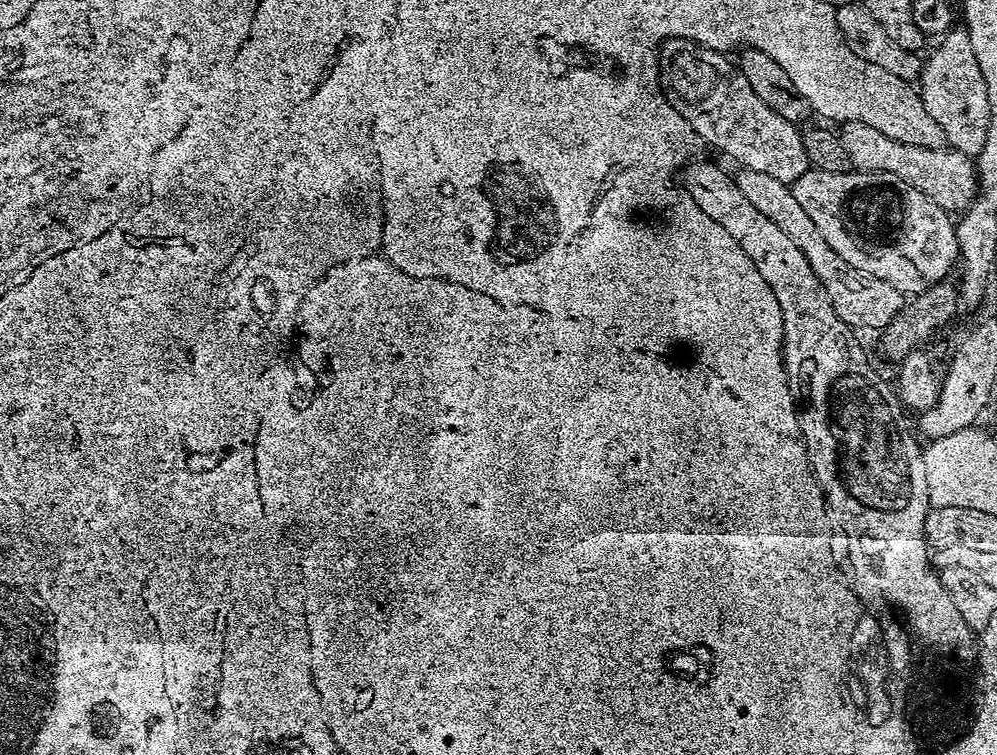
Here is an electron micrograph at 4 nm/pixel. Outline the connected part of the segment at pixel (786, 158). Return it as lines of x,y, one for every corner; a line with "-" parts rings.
670,38
660,45
658,59
660,59
658,84
664,97
672,103
674,110
678,110
678,114
682,114
682,118
686,118
686,122
703,143
705,140
710,147
725,152
732,160
737,160
737,165
741,169
765,171
766,174
778,178
779,182
789,186
802,173
808,171
810,165
801,129
786,122
782,114
774,114
774,110
770,110
770,106
766,106
766,102
762,102
758,94
754,94
750,82
746,82
746,74
742,74
740,67
733,61
731,64
725,53
702,46
697,40

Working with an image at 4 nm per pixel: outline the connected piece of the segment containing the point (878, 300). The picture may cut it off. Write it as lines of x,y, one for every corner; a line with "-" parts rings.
836,252
827,253
826,258
813,259
812,266
834,310
857,329
885,328
890,318
894,318
894,314
898,314
898,310
906,303
905,293
890,286
890,282
882,282
882,278
874,278
874,274
866,274
861,268
850,266
850,262
843,260

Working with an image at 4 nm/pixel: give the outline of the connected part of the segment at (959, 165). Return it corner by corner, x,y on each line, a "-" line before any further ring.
845,120
838,131
853,169
904,176
950,214
963,213
976,197
978,173
973,157
947,147
923,148
917,144
898,142
898,138
886,138
882,130
874,130
874,126
866,126
866,122
861,120

